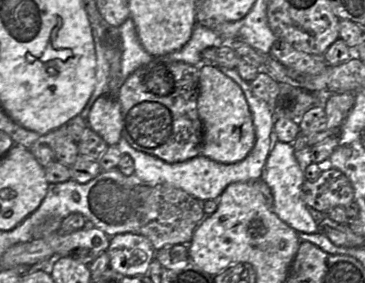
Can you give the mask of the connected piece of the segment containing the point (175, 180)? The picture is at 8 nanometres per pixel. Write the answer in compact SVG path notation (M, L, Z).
M216 62L207 66L217 67L224 75L231 78L243 91L251 111L255 129L255 145L251 152L241 161L236 163L220 163L199 154L189 160L176 163L167 163L153 155L138 151L131 147L123 136L116 144L122 154L129 155L134 163L134 176L148 186L158 184L171 185L184 190L199 201L218 200L228 185L235 182L254 182L261 179L267 158L272 149L272 143L277 140L274 132L274 114L268 103L253 95L249 82L243 80L236 69L219 67Z

